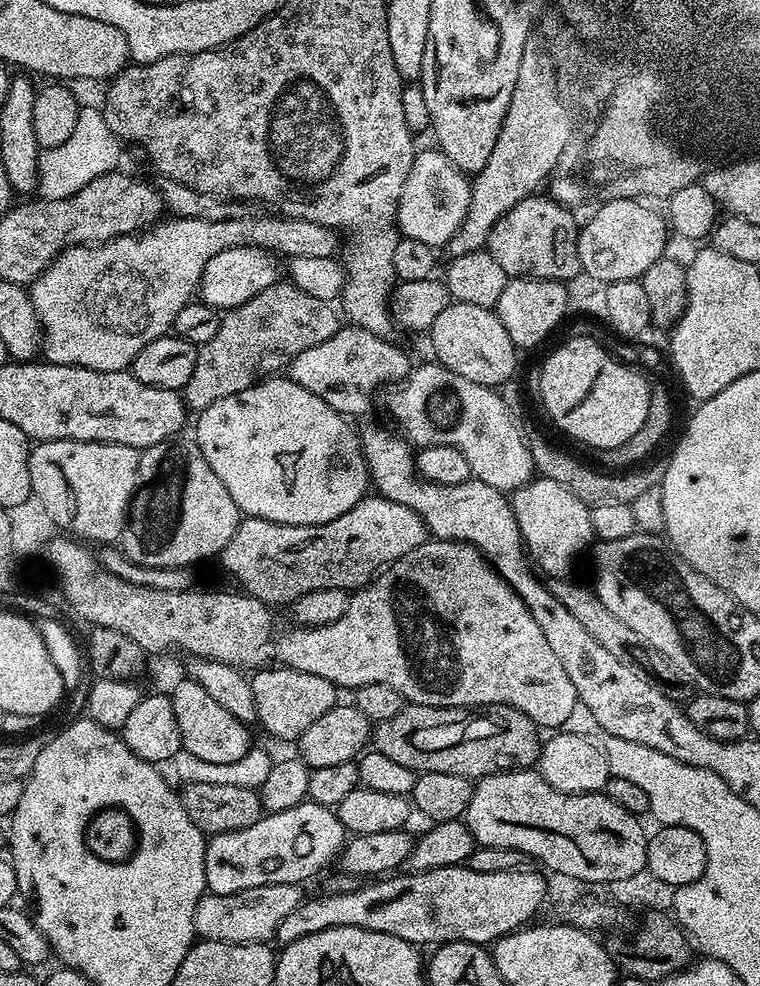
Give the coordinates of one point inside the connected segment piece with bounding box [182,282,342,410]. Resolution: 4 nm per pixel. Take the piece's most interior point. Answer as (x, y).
(254, 340)

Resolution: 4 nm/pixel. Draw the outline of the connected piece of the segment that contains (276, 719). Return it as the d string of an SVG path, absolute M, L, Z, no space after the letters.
M264 666L250 676L256 720L276 740L299 741L306 729L338 703L338 689L318 674L306 674L287 666Z

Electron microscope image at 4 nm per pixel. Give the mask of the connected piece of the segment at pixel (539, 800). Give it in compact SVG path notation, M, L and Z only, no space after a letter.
M536 770L496 772L493 776L483 777L473 787L466 825L472 831L477 845L517 848L533 861L541 860L545 869L568 874L588 886L608 886L616 879L629 878L646 868L648 837L644 834L641 817L618 806L618 802L604 792L583 792L575 796L554 790Z

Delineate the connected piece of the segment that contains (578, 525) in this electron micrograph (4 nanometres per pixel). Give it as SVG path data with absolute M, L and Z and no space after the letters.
M533 478L529 480L528 483L523 484L521 488L517 488L515 492L511 493L510 499L512 509L514 510L514 518L518 522L520 532L524 535L524 547L529 557L534 561L535 567L539 569L541 573L549 572L549 577L563 577L565 573L567 573L564 571L575 562L576 555L578 555L588 543L590 543L589 545L593 543L594 533L589 505L576 497L570 490L566 490L566 486L543 478Z

